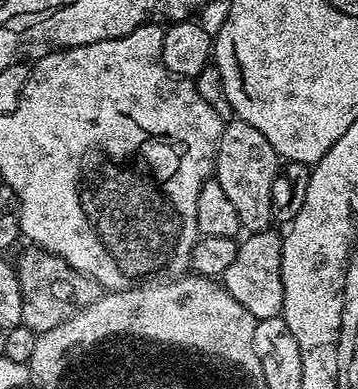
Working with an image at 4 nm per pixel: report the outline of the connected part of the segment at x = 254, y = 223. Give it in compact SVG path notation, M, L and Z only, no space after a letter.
M238 117L224 122L223 131L219 134L219 144L215 150L214 178L225 189L233 209L237 209L239 226L244 232L266 231L272 226L273 201L271 190L277 177L281 160L279 154L249 125Z

